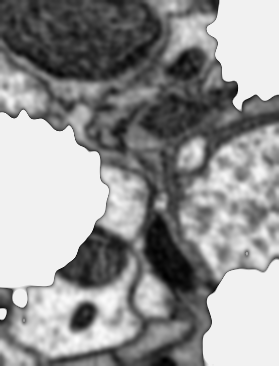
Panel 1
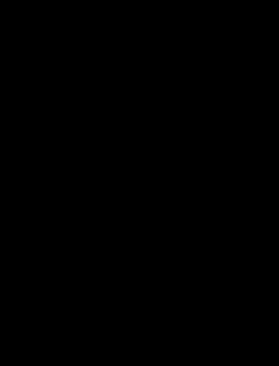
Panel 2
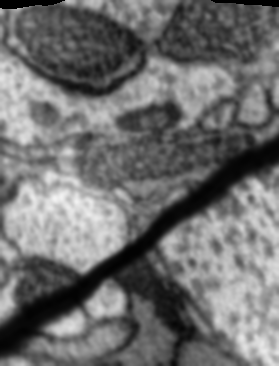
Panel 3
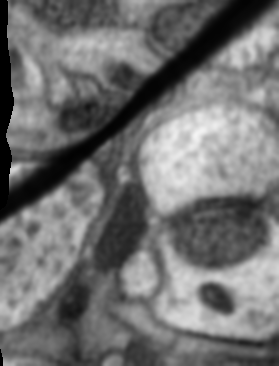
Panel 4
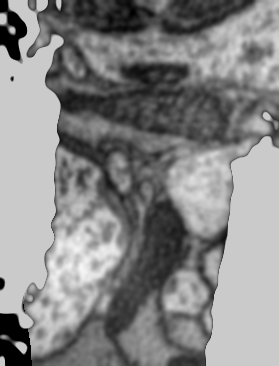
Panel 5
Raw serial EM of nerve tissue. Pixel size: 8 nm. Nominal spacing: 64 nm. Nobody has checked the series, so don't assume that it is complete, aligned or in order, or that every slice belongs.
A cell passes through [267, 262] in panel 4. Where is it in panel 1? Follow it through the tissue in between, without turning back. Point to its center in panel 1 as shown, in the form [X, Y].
[72, 293]

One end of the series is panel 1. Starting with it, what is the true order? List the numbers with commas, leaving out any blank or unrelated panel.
1, 4, 3, 5

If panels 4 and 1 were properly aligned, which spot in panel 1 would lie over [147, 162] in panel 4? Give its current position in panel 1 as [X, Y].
[138, 197]

